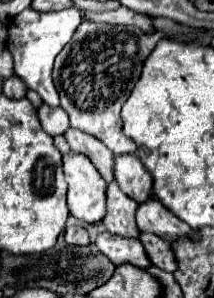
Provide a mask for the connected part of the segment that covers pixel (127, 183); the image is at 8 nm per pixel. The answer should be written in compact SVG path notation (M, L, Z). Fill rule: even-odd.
M116 155L112 171L120 189L134 201L142 203L152 197L152 177L136 155Z

